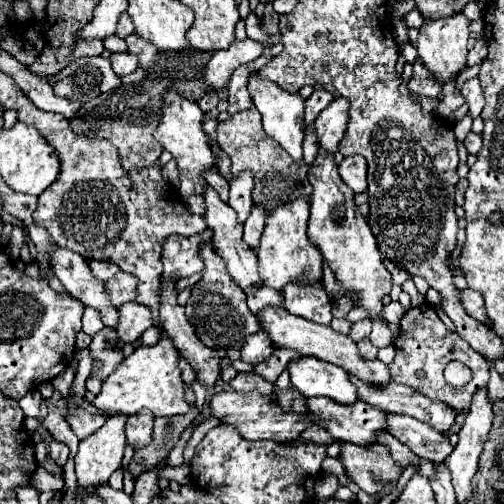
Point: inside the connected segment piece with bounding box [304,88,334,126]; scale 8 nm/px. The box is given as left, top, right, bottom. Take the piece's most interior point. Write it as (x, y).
(321, 98)

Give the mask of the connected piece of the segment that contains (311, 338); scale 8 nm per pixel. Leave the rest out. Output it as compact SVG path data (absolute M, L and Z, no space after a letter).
M266 306L266 308L262 308L258 312L258 322L260 322L260 328L266 330L272 336L272 340L274 340L274 344L278 348L290 348L290 350L296 350L302 356L316 356L320 360L332 362L336 366L342 366L346 372L358 376L360 380L364 380L368 384L390 382L386 364L382 364L380 360L364 360L364 358L360 358L360 354L356 350L356 342L352 342L348 336L332 330L330 326L322 326L322 324L312 322L312 320L294 316L284 306Z

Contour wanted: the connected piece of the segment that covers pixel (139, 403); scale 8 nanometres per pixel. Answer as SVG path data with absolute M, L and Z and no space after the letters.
M164 338L154 346L138 346L122 364L118 364L116 372L102 382L102 390L96 394L92 404L102 412L112 414L136 414L146 408L154 416L174 416L190 410L182 392L184 382L180 378L178 352L172 340Z

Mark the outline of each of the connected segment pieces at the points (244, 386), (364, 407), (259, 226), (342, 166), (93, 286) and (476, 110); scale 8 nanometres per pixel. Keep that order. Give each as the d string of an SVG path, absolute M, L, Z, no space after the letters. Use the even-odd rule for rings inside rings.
M240 372L240 374L230 382L230 386L232 386L236 392L254 392L254 390L256 390L256 392L262 392L264 396L274 390L274 384L266 382L264 378L256 376L256 374L252 374L252 372L248 372L248 374Z
M306 398L306 408L322 422L322 428L336 440L356 444L372 444L374 432L384 430L384 412L370 404L356 400L350 406L336 404L330 398Z
M252 208L248 220L244 222L244 242L256 250L258 248L258 242L260 242L260 236L262 236L262 230L264 230L264 222L266 222L266 216L264 212L260 212L260 208Z
M348 156L338 164L342 180L354 190L354 194L366 192L366 160L364 156Z
M54 246L54 252L50 252L48 268L74 298L78 298L86 306L96 308L102 314L104 326L116 326L116 306L110 304L108 294L104 292L104 284L92 276L88 262L80 254Z
M472 78L472 80L464 82L462 88L460 88L460 94L462 94L464 102L470 106L470 112L468 114L472 118L478 118L480 112L482 112L482 106L484 106L484 92L480 88L478 78Z

